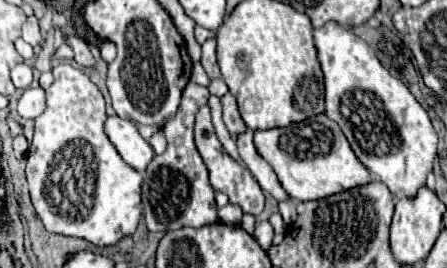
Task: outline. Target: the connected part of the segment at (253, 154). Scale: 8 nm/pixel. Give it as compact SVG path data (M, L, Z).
M246 130L242 136L238 136L236 146L238 146L240 158L250 168L250 172L254 174L262 190L269 192L278 202L290 200L290 196L274 174L272 166L256 152L252 142L252 130Z

